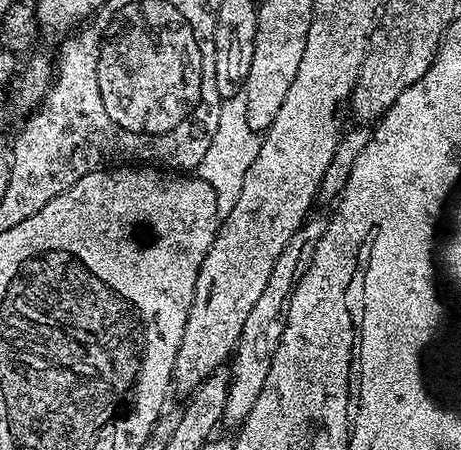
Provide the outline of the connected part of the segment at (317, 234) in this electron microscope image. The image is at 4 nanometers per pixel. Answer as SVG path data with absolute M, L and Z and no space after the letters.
M310 217L304 226L300 226L291 236L291 240L279 252L279 260L275 260L275 268L271 268L271 276L263 287L263 293L251 308L243 324L243 332L239 332L237 347L231 355L231 373L229 375L229 391L227 404L223 408L221 421L227 427L239 428L247 420L251 408L255 408L255 400L259 400L259 392L263 392L263 384L267 380L267 372L271 368L271 360L277 351L279 340L285 327L285 311L289 305L289 297L297 287L297 280L305 273L319 240L325 231L326 219Z

